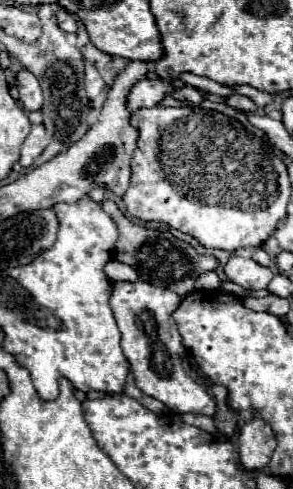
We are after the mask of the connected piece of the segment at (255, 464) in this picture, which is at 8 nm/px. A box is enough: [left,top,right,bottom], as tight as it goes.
[238,417,276,469]

